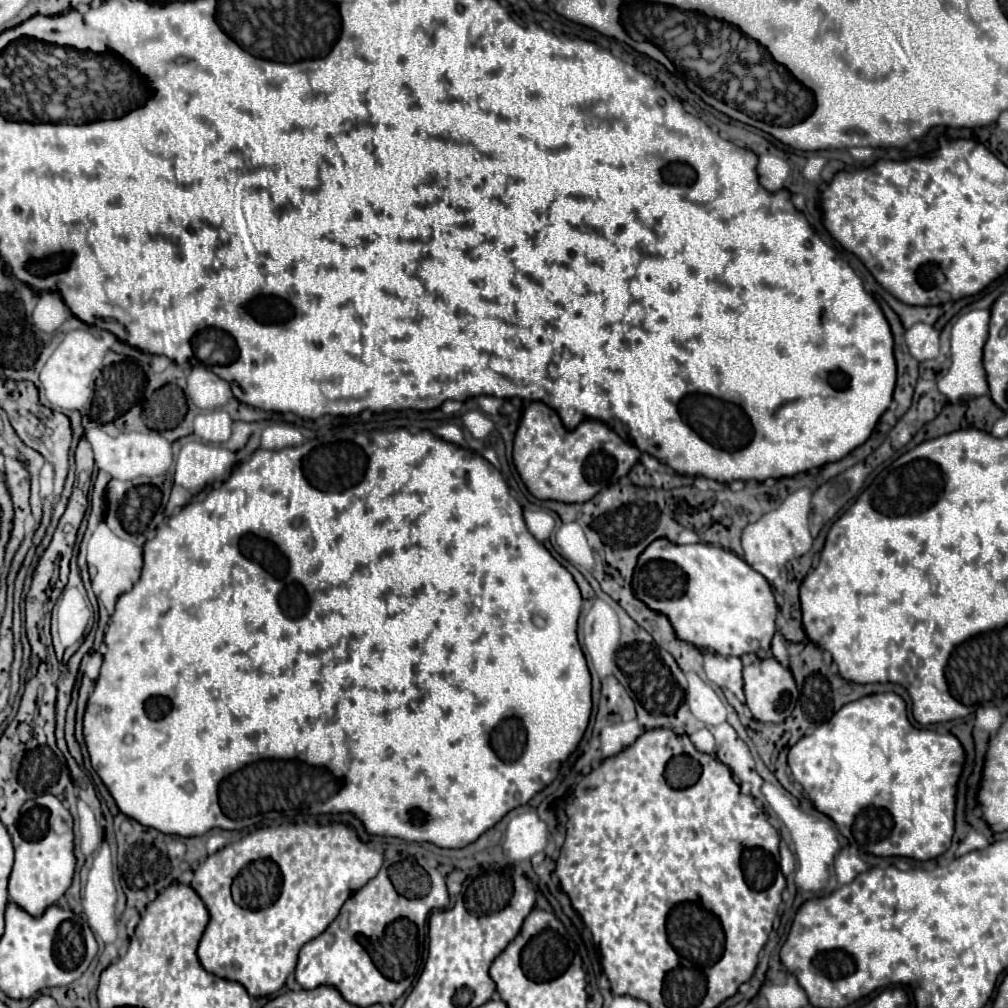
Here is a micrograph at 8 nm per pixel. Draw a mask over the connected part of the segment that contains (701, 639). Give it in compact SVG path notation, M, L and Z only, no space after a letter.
M668 539L652 541L640 555L632 575L632 591L636 599L640 599L648 609L666 615L672 623L676 635L686 643L696 647L708 647L708 651L716 651L720 655L744 655L756 653L758 647L768 649L772 635L776 631L776 599L770 583L754 571L744 559L736 553L726 551L722 547L714 547L710 543L694 543L694 545L676 545Z

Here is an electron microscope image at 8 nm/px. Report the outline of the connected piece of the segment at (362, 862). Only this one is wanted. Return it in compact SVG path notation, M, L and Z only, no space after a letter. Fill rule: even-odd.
M306 823L276 829L268 827L226 845L210 855L194 871L192 879L192 889L210 911L210 921L198 945L202 967L216 977L244 985L252 997L280 991L296 967L300 949L316 939L338 917L344 901L380 871L382 861L380 852L370 849L369 843L362 843L356 833L342 823L322 827ZM232 963L238 963L240 971L234 971Z

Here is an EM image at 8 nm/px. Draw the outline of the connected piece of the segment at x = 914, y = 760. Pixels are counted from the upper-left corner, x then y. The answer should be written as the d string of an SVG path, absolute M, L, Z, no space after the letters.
M876 693L876 695L868 695L868 697L862 697L858 701L844 705L830 721L822 723L812 735L802 737L788 753L788 767L794 775L794 779L802 785L802 789L808 795L808 799L812 801L812 805L836 823L838 831L844 835L844 839L848 841L850 847L856 847L862 853L872 853L872 855L880 855L880 857L910 857L910 859L918 859L918 861L934 859L950 847L952 833L954 833L954 803L956 803L954 793L956 793L956 781L960 777L962 761L964 761L964 751L962 751L960 741L950 733L940 735L936 731L912 727L906 717L906 703L896 693Z

